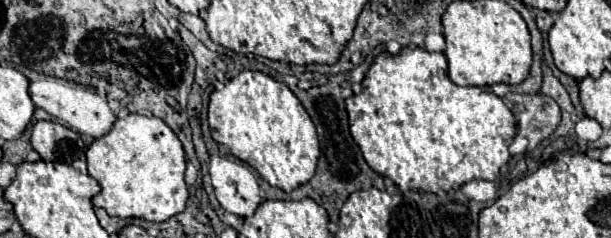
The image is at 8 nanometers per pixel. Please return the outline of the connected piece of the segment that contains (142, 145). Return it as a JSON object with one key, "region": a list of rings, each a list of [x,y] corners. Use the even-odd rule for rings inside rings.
{"region":[[[128,114],[126,118],[118,118],[108,134],[96,138],[88,146],[86,160],[88,174],[102,186],[92,202],[110,216],[164,222],[186,208],[188,188],[184,182],[184,148],[174,130],[156,116]]]}

